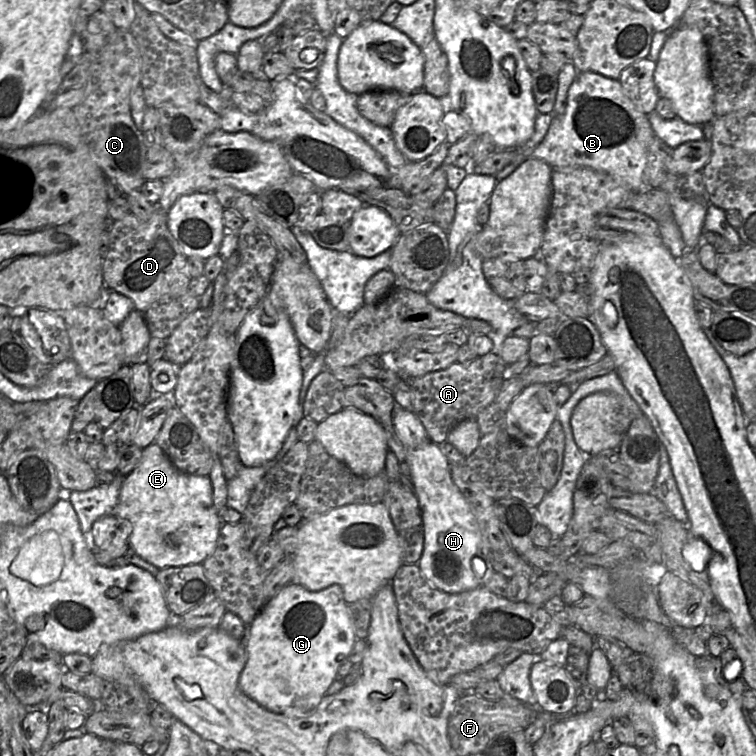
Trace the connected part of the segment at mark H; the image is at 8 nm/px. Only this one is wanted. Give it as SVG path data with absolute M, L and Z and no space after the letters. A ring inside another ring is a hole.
M395 400L392 421L406 450L405 461L423 520L424 546L417 563L423 577L433 587L449 594L481 587L496 571L481 551L480 528L469 503L452 480L447 457L429 437L415 413L401 408ZM475 555L486 561L483 577L475 576L472 570L471 562Z

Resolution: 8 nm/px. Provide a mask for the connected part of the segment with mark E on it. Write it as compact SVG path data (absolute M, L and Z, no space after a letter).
M156 443L143 449L140 462L125 476L114 514L129 525L129 548L159 569L202 564L215 550L223 525L215 508L209 475L194 475L179 471Z

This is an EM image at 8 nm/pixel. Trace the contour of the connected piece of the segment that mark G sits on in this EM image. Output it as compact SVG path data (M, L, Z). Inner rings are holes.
M292 582L267 600L247 627L246 663L240 674L239 687L244 694L274 713L292 718L306 717L315 711L323 696L327 695L355 641L352 614L341 586L334 584L313 592Z

